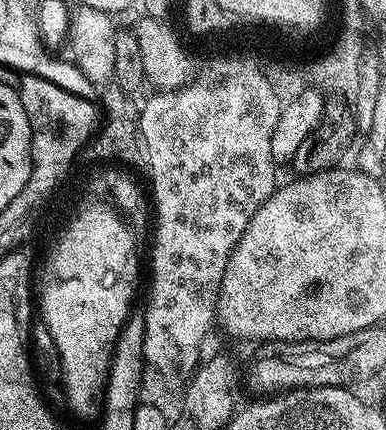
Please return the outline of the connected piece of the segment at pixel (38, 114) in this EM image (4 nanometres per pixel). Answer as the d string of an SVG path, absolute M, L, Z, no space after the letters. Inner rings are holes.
M22 74L16 87L22 102L34 102L34 114L28 114L28 124L32 128L32 172L30 174L59 174L62 179L69 175L70 165L76 159L86 143L90 142L100 122L100 110L97 105L80 96L72 96L72 92L64 92L64 88L52 84L52 80L44 80L35 74Z

